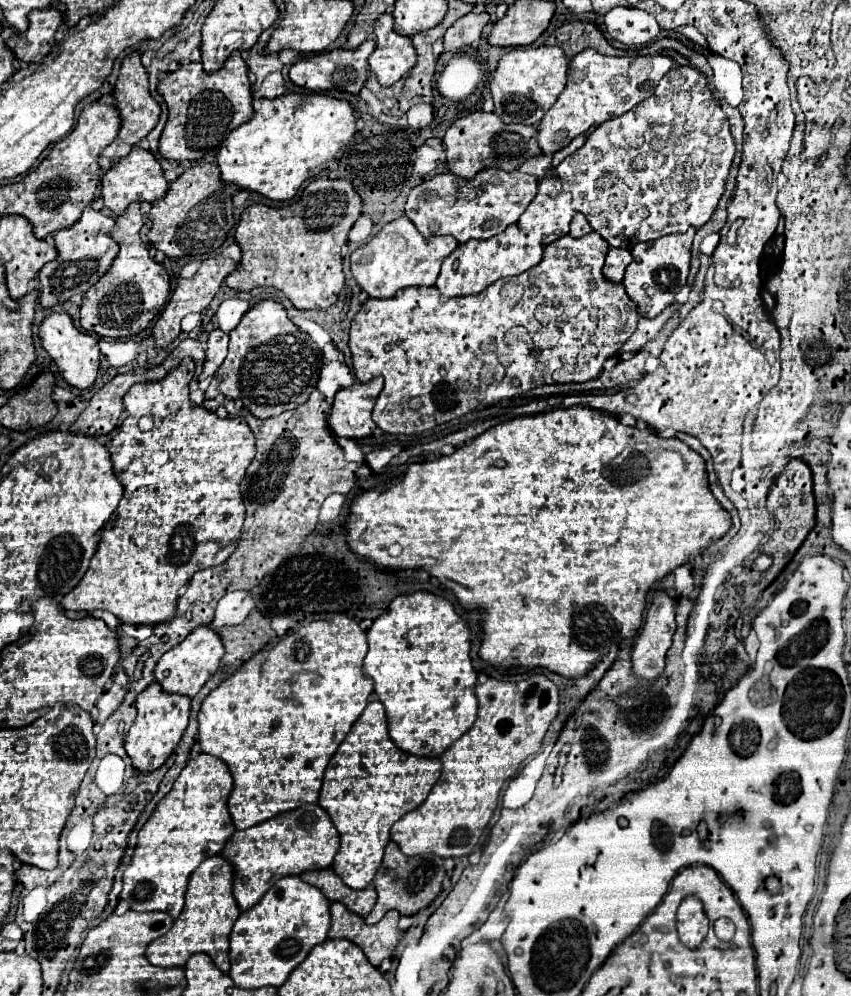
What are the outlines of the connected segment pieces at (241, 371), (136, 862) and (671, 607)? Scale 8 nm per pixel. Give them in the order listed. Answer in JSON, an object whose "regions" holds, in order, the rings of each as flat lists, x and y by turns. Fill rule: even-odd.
{"regions":[[[261,300,249,308,229,338,229,354,211,378,205,398,223,394,241,400,241,404,261,420,293,410,309,398,321,372,321,352,315,342,289,320,279,302]],[[199,754,195,760,187,762,171,792,157,804,151,818,141,828,133,860,123,874,121,898,129,902,131,910,161,910,171,918,179,918,189,876,203,860,219,854,231,834,235,834,227,810,231,788,231,772,219,758]],[[663,592,653,598,645,624,631,652,633,674,637,678,655,680,665,668,665,654,675,634,675,602]]]}

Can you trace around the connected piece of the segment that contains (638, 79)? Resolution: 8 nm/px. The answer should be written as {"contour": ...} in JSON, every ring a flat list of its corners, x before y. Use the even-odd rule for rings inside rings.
{"contour":[[593,48,579,52,571,58,565,90,559,94,557,102,539,122,539,146,543,154,555,154,565,148,579,134,587,134,609,118,621,116,641,100,651,96,653,88,659,84,661,76,677,66,669,56,603,56]]}

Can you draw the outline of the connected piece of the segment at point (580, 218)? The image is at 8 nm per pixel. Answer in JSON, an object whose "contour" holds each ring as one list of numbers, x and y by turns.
{"contour":[[575,214,573,216,573,220,571,220,571,230,569,230,569,234,571,236,575,236,575,238,581,238,581,236,585,236,585,234,589,234,593,228,589,226,589,222,587,222,587,218,583,216,583,214]]}

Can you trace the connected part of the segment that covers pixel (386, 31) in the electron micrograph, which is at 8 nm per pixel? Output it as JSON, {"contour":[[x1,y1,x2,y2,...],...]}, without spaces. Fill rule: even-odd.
{"contour":[[383,14,375,20,375,42,377,48,369,56,369,68,381,86,393,86,415,66,413,42,409,36,393,32,393,14]]}

